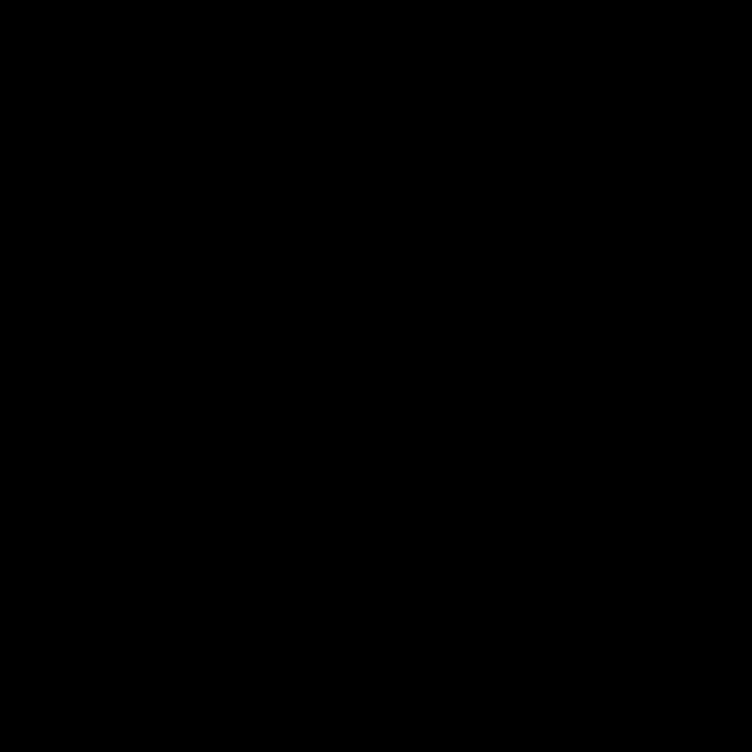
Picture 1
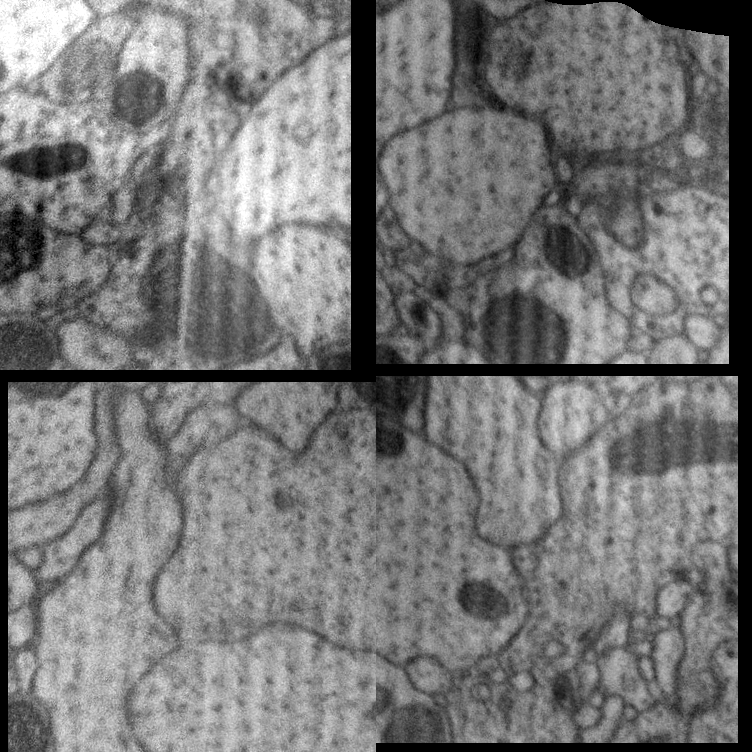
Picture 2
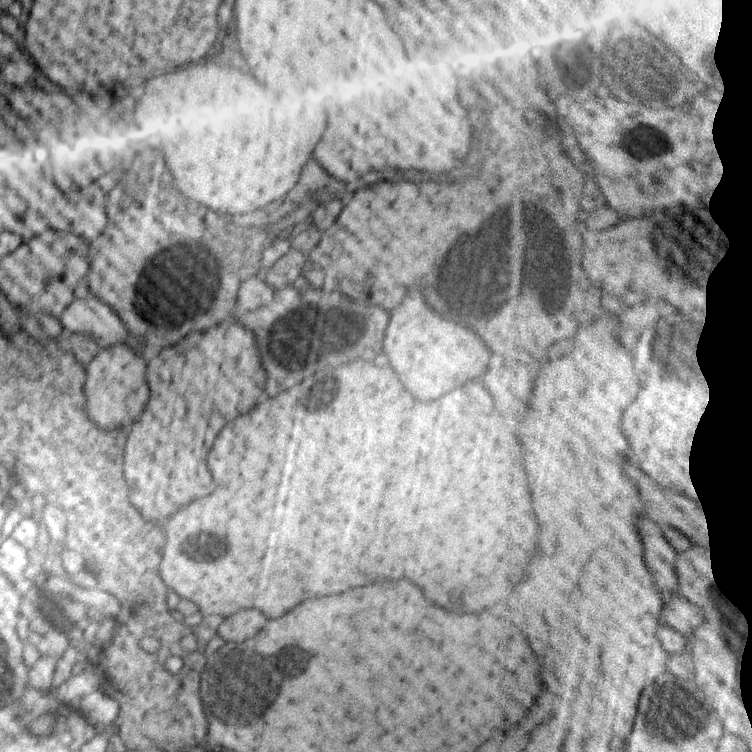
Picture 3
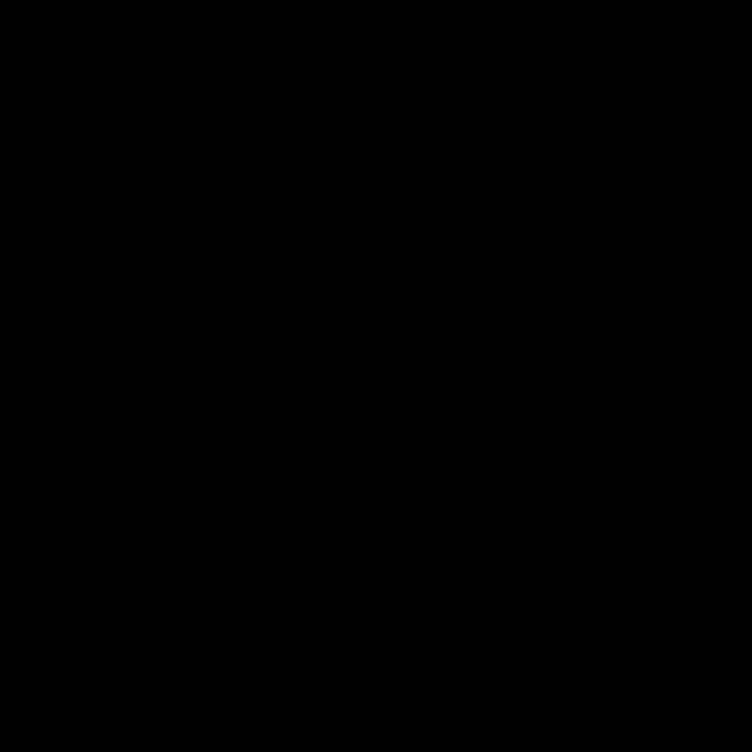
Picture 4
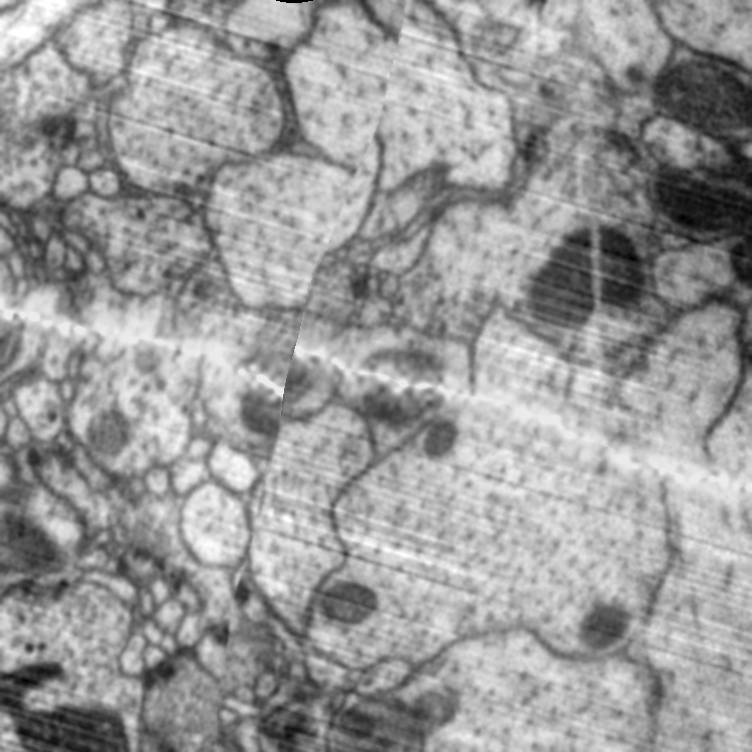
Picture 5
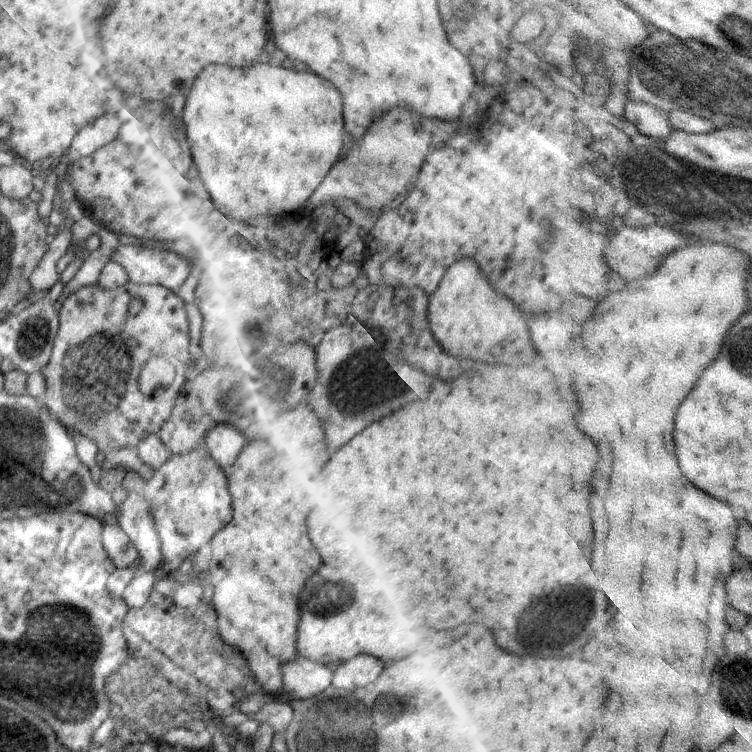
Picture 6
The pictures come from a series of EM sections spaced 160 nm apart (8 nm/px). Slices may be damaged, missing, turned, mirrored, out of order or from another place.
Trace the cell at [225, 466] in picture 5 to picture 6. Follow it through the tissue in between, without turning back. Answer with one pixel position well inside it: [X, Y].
[224, 443]

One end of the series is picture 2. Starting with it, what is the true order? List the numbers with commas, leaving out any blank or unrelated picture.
2, 3, 5, 6

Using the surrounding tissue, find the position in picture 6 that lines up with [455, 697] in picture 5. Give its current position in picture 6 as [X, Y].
[423, 697]

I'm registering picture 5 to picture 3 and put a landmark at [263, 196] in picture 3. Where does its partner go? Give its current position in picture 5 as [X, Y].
[341, 242]

